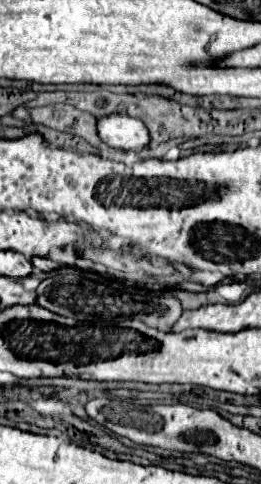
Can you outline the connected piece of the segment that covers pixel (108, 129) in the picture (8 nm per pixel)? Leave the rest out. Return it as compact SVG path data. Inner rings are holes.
M111 114L107 118L101 118L97 122L97 130L101 140L111 148L139 150L139 148L147 148L151 142L151 134L147 126L141 120L123 114Z

